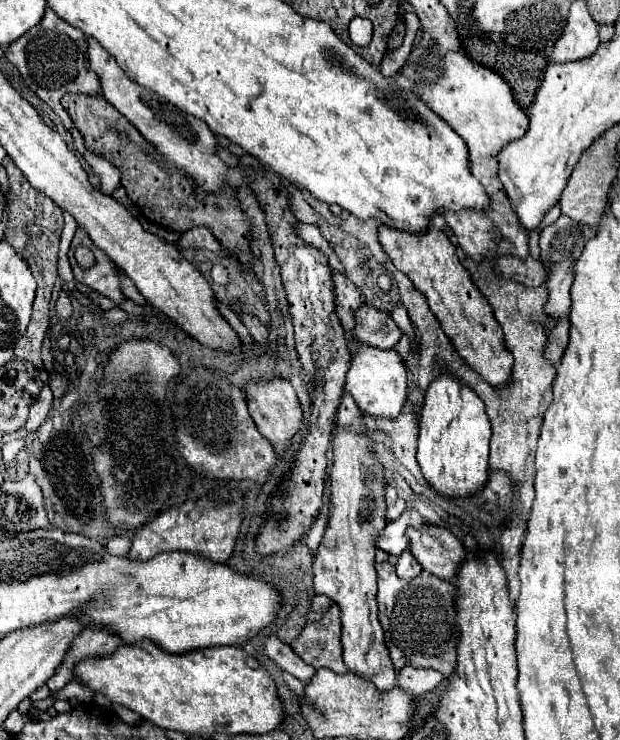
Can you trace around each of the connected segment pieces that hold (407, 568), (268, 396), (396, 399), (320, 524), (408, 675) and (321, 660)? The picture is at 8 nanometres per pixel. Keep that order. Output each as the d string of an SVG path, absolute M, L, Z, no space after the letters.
M404 551L404 553L398 557L396 573L398 573L402 579L414 579L420 571L422 571L422 567L418 565L418 561L414 559L414 555L412 555L410 551Z
M274 377L270 381L260 381L260 383L246 385L244 393L246 393L246 399L248 399L250 415L252 415L254 423L256 423L256 427L258 427L258 431L262 433L262 437L266 437L272 443L276 455L284 457L286 449L292 447L292 437L304 425L304 411L302 411L300 401L296 399L294 387L290 385L290 381Z
M358 345L352 351L350 359L350 369L346 377L346 393L350 393L358 407L364 413L370 413L374 417L390 417L396 419L406 405L406 391L408 391L408 377L406 377L406 365L404 359L394 351L384 351L376 347L366 347Z
M326 487L323 495L323 506L320 510L317 520L307 532L307 537L304 541L307 547L313 553L316 553L317 548L322 540L325 528L327 526L329 508L330 508L330 491L329 488Z
M404 667L398 673L398 685L412 693L412 695L422 695L432 691L438 683L442 681L442 673L434 671L434 669L416 669L416 667Z
M332 605L320 621L304 627L302 635L292 643L292 649L304 663L316 669L326 667L334 673L344 674L347 668L342 656L341 630L340 609L338 605Z

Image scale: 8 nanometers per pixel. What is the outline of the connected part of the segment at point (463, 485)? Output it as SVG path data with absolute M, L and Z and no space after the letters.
M442 373L424 395L424 409L418 435L418 463L428 485L450 499L478 495L488 481L490 421L482 399L454 375Z

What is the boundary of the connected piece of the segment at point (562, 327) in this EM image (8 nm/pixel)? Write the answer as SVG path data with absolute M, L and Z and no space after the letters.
M568 315L562 319L556 319L556 325L552 327L546 343L546 357L552 363L558 363L568 347L568 331L570 331L570 319Z

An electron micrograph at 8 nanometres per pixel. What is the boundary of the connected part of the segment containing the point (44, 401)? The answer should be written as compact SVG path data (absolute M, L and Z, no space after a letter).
M44 385L42 391L40 391L40 395L38 395L38 399L36 399L36 403L30 407L30 415L28 415L28 421L26 421L26 425L24 425L24 429L26 429L28 435L34 433L34 431L44 423L48 411L50 411L50 407L52 407L52 399L54 399L54 397L52 397L50 387Z

